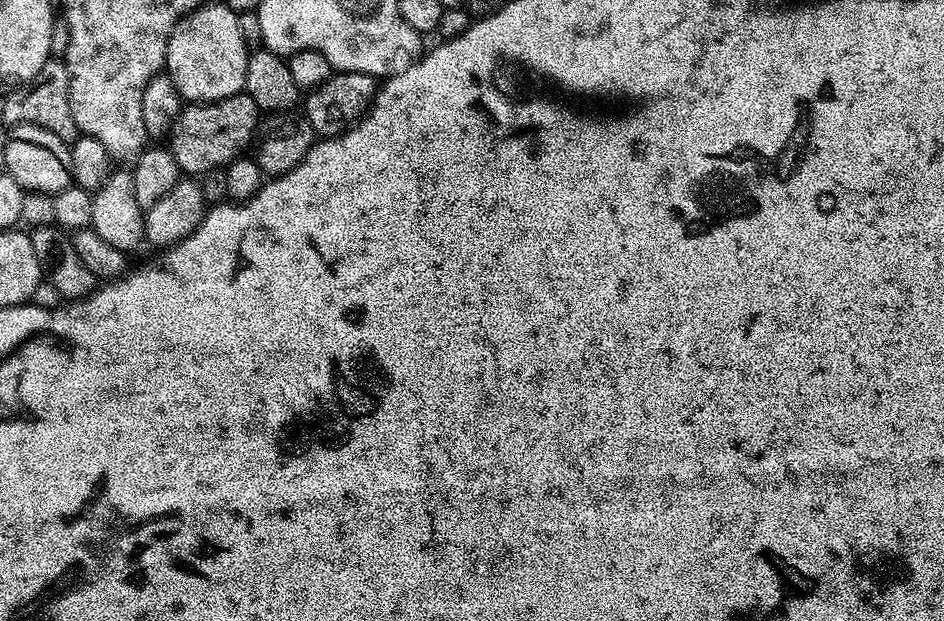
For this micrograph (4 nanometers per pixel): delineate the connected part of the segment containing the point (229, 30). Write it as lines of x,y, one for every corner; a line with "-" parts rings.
208,2
203,8
196,8
187,16
180,17
176,27
172,29
172,37
168,39
164,68
185,101
212,104
215,100
230,98
244,91
249,55
250,49
242,38
237,12
227,8
223,2

